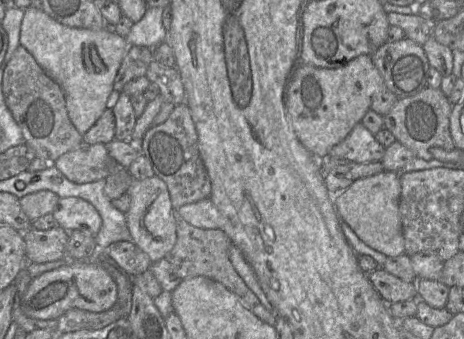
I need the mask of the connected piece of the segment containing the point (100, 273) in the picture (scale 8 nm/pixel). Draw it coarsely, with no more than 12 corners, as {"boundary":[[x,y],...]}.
{"boundary":[[94,260],[32,278],[21,299],[31,318],[70,309],[104,312],[117,285]]}

